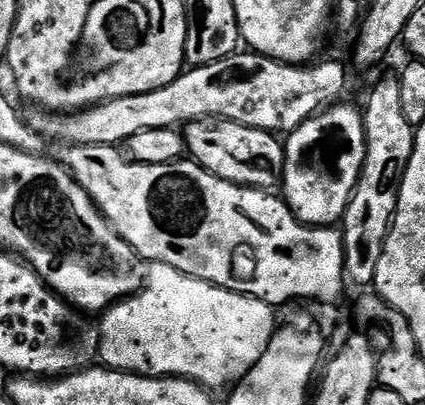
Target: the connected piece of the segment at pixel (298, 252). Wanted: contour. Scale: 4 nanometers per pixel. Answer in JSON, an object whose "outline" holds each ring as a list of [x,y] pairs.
{"outline":[[[66,145],[61,149],[63,151],[56,155],[57,162],[90,194],[90,200],[98,206],[118,236],[143,260],[163,263],[185,275],[241,295],[263,299],[271,305],[290,303],[293,299],[334,303],[341,297],[346,273],[341,230],[303,225],[281,194],[224,181],[193,161],[148,165],[128,161],[123,152],[123,156],[118,152],[121,150],[117,146]]]}

